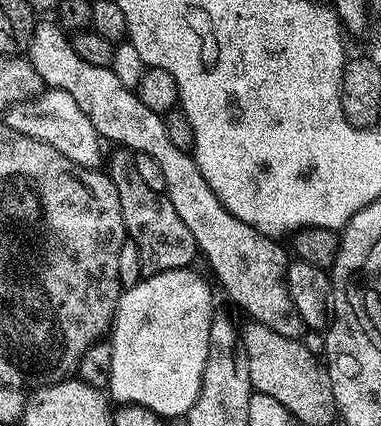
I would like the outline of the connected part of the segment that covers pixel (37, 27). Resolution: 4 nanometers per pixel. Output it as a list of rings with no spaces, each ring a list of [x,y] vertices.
[[[52,19],[42,24],[41,21],[34,23],[27,59],[31,66],[35,66],[46,89],[58,88],[75,98],[75,106],[87,114],[91,126],[95,126],[102,141],[109,143],[110,140],[117,144],[113,146],[120,146],[134,154],[151,154],[151,158],[159,162],[165,179],[164,193],[171,206],[175,206],[179,218],[183,218],[187,230],[191,230],[198,253],[209,262],[222,290],[249,315],[248,319],[276,330],[278,334],[283,334],[283,338],[301,340],[307,329],[299,310],[289,297],[289,287],[285,282],[285,272],[291,263],[286,245],[284,248],[281,245],[284,243],[263,235],[228,212],[211,186],[207,186],[207,178],[203,178],[197,161],[190,153],[173,145],[171,138],[167,138],[167,126],[162,113],[147,110],[136,91],[123,86],[123,82],[115,78],[112,68],[91,66],[91,62],[79,58],[79,54],[75,54],[72,39]]]

